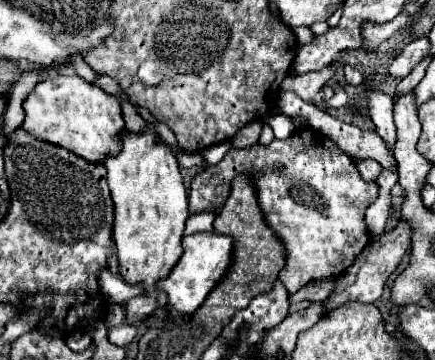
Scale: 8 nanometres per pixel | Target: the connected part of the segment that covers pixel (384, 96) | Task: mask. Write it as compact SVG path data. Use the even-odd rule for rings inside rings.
M378 87L372 89L364 89L368 93L368 109L370 109L370 117L376 125L378 135L388 141L390 151L394 147L396 141L396 129L394 129L394 121L392 121L392 97L384 91L380 91Z

